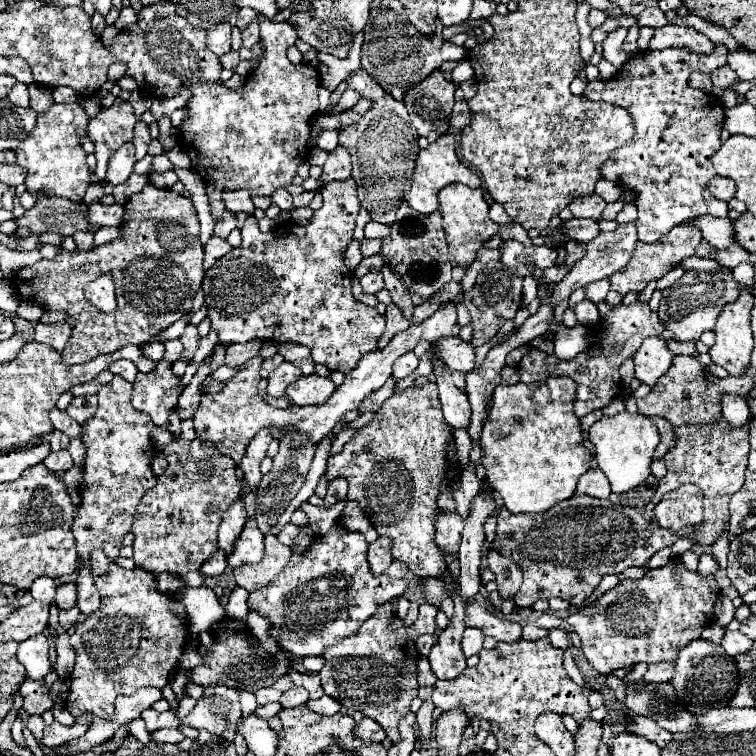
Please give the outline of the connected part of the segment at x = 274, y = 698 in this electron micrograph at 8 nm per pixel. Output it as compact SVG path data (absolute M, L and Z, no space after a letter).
M258 688L256 700L258 700L258 704L262 706L262 704L268 704L268 702L278 702L278 700L280 700L280 694L282 694L282 692L278 692L278 690L274 690L274 688Z

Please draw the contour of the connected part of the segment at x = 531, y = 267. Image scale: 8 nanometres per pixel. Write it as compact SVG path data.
M502 240L500 246L500 262L514 268L516 276L534 274L534 270L542 270L554 266L556 248L550 246L524 246L516 240Z

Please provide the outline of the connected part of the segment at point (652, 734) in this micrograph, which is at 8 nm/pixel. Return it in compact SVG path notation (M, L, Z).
M626 712L626 720L634 720L634 722L636 722L634 726L628 726L626 730L630 730L630 732L638 732L638 734L646 736L648 740L656 742L660 748L664 748L664 746L672 740L672 734L666 732L664 728L660 728L660 726L658 726L654 720L650 720L650 718L634 716L632 712Z

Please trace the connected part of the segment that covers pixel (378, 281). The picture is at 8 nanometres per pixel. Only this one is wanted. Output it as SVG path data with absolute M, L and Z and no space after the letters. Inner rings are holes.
M370 272L370 274L362 276L360 284L362 284L362 288L364 288L366 294L376 294L378 290L384 288L384 280L382 280L380 272Z

